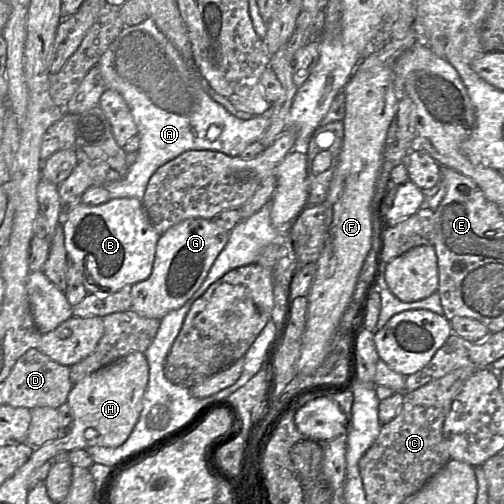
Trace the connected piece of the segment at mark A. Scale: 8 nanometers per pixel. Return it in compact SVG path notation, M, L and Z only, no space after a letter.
M150 18L124 27L96 67L107 89L117 91L129 106L139 137L138 156L126 176L103 185L111 199L134 198L142 201L156 170L187 151L211 150L240 157L248 145L259 141L269 126L272 107L262 115L241 120L214 101L199 85L196 74L191 72L179 51Z

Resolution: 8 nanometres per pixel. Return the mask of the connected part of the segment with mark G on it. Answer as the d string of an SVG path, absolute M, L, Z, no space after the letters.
M203 218L186 219L170 227L158 239L150 276L130 287L130 310L160 320L169 312L183 306L207 277L228 238L228 231L212 220Z

